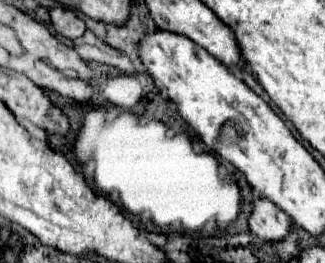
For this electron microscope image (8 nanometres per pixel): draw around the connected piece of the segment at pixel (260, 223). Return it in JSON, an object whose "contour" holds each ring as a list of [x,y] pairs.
{"contour":[[[264,196],[254,200],[254,212],[248,222],[250,230],[264,242],[282,242],[290,234],[290,218]]]}

